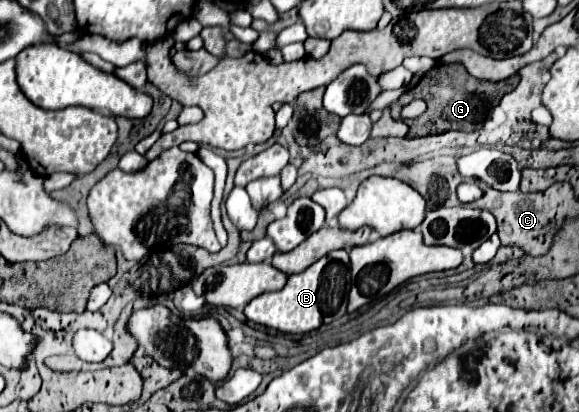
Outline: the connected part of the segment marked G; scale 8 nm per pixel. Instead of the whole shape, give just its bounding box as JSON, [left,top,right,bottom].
[392,64,520,136]

